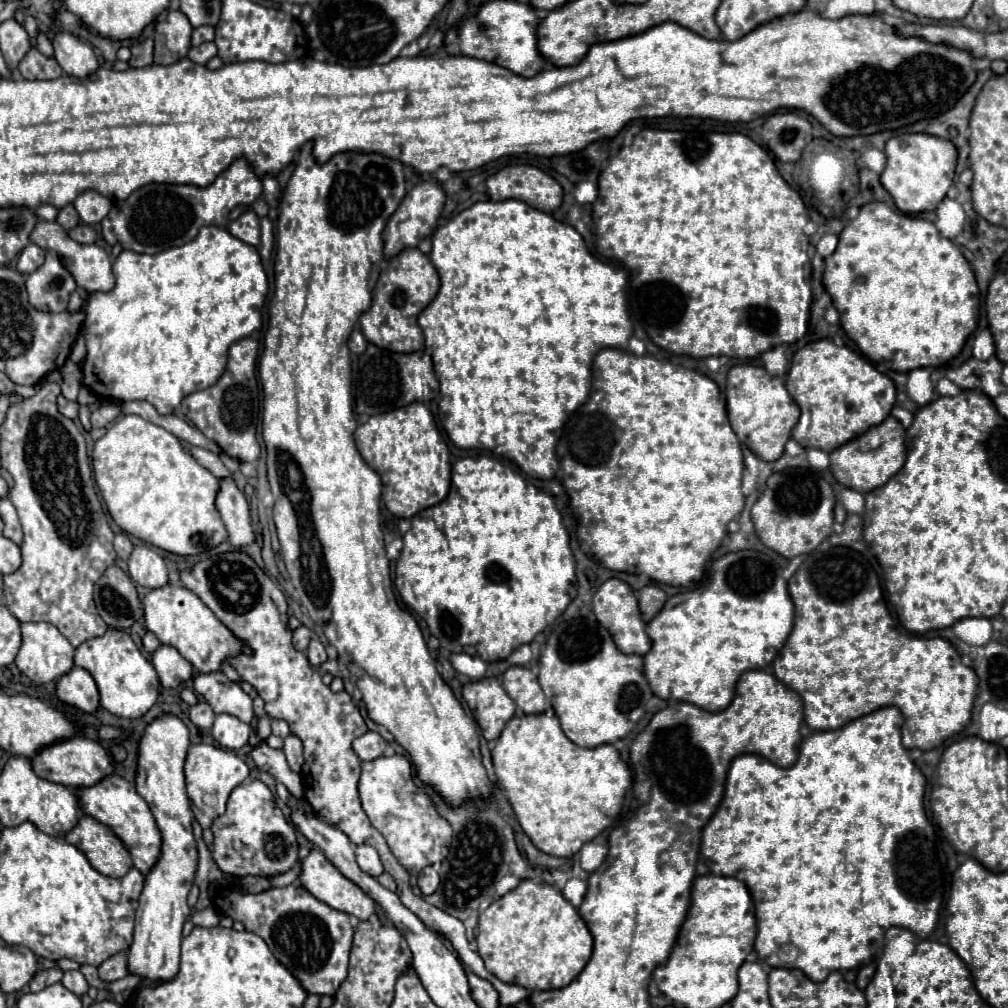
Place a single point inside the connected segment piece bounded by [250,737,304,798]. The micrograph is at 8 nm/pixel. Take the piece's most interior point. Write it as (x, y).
(273, 761)

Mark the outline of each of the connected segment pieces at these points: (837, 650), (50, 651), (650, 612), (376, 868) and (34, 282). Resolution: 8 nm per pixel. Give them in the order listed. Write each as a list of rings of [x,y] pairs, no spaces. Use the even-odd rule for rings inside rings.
[[[836,547],[828,553],[810,553],[788,581],[788,589],[794,601],[796,619],[784,649],[774,659],[774,675],[802,697],[808,727],[816,731],[832,731],[874,709],[898,705],[906,717],[902,745],[906,749],[928,751],[942,745],[948,737],[960,733],[968,725],[978,689],[974,669],[962,665],[958,651],[946,639],[924,639],[900,633],[890,623],[878,577],[858,551]]]
[[[20,623],[22,631],[22,647],[16,655],[16,667],[28,675],[34,683],[56,681],[64,673],[68,673],[74,665],[74,647],[64,639],[64,635],[50,623]]]
[[[648,585],[648,587],[640,589],[636,593],[636,597],[638,597],[638,603],[640,603],[644,623],[648,623],[662,609],[662,605],[666,601],[666,593],[656,585]]]
[[[358,845],[356,847],[356,861],[360,865],[360,869],[372,877],[378,877],[384,867],[382,867],[382,861],[380,861],[380,855],[376,853],[374,847],[370,845]]]
[[[46,255],[42,267],[38,267],[34,273],[26,277],[28,301],[32,303],[32,307],[36,307],[36,311],[48,313],[66,311],[70,293],[74,289],[76,289],[74,277],[52,255]]]

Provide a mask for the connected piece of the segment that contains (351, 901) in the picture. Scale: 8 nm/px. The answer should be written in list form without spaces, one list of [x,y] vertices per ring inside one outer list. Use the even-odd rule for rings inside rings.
[[[312,849],[306,857],[300,859],[300,875],[298,875],[298,881],[302,883],[302,887],[306,891],[310,891],[316,899],[324,901],[326,905],[330,905],[332,909],[338,909],[342,913],[348,913],[348,915],[356,915],[358,919],[368,919],[372,917],[376,911],[378,911],[378,905],[356,885],[352,883],[350,879],[346,879],[326,857],[322,851],[318,849]]]

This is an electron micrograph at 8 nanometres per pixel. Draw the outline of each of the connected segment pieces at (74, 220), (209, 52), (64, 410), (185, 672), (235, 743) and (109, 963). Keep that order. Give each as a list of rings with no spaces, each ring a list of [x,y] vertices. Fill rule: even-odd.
[[[66,205],[66,207],[62,207],[62,209],[60,209],[60,213],[58,213],[56,221],[58,221],[66,231],[70,231],[72,227],[76,227],[76,225],[80,223],[80,217],[78,217],[78,213],[76,213],[74,205]]]
[[[202,43],[198,47],[190,47],[188,51],[188,59],[200,65],[206,65],[208,59],[212,59],[216,55],[216,45],[214,43]]]
[[[60,395],[60,397],[58,397],[58,409],[60,409],[62,415],[66,415],[66,417],[70,417],[70,419],[76,419],[80,405],[68,401],[68,399],[64,399],[64,395]]]
[[[160,645],[152,653],[152,665],[154,665],[160,685],[164,689],[178,687],[184,681],[192,679],[192,675],[194,675],[192,665],[174,647],[168,647],[168,645]]]
[[[222,713],[216,715],[216,721],[212,725],[212,737],[226,749],[238,751],[242,745],[248,743],[248,737],[252,733],[252,727],[234,715]]]
[[[126,953],[120,955],[112,955],[112,959],[106,959],[100,967],[98,967],[98,975],[104,983],[112,983],[122,979],[128,973],[128,957]]]

